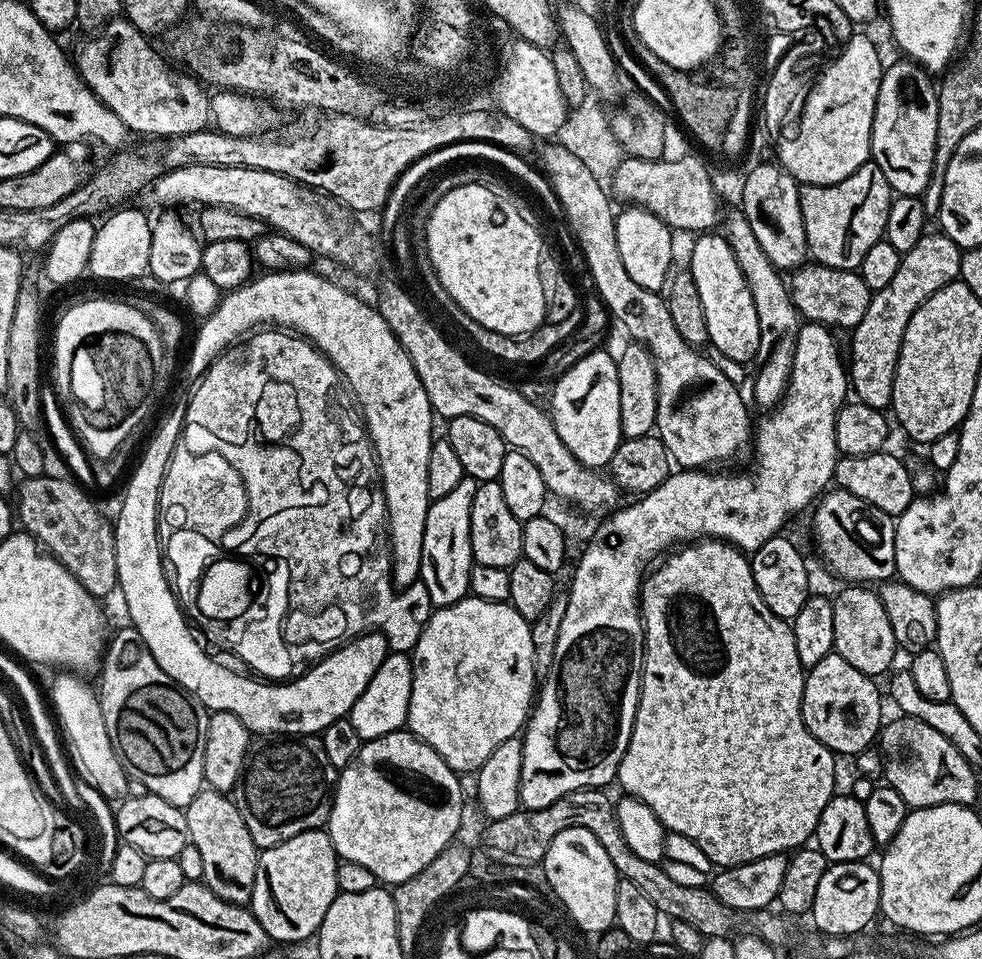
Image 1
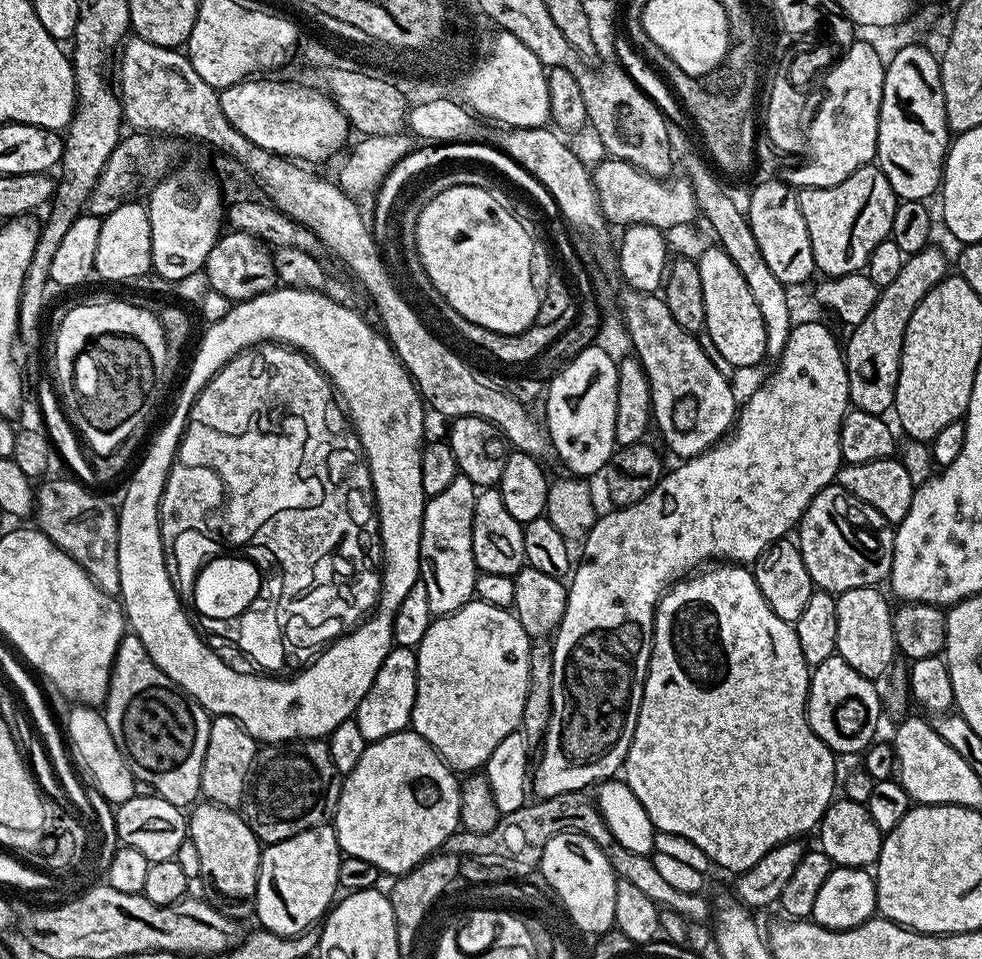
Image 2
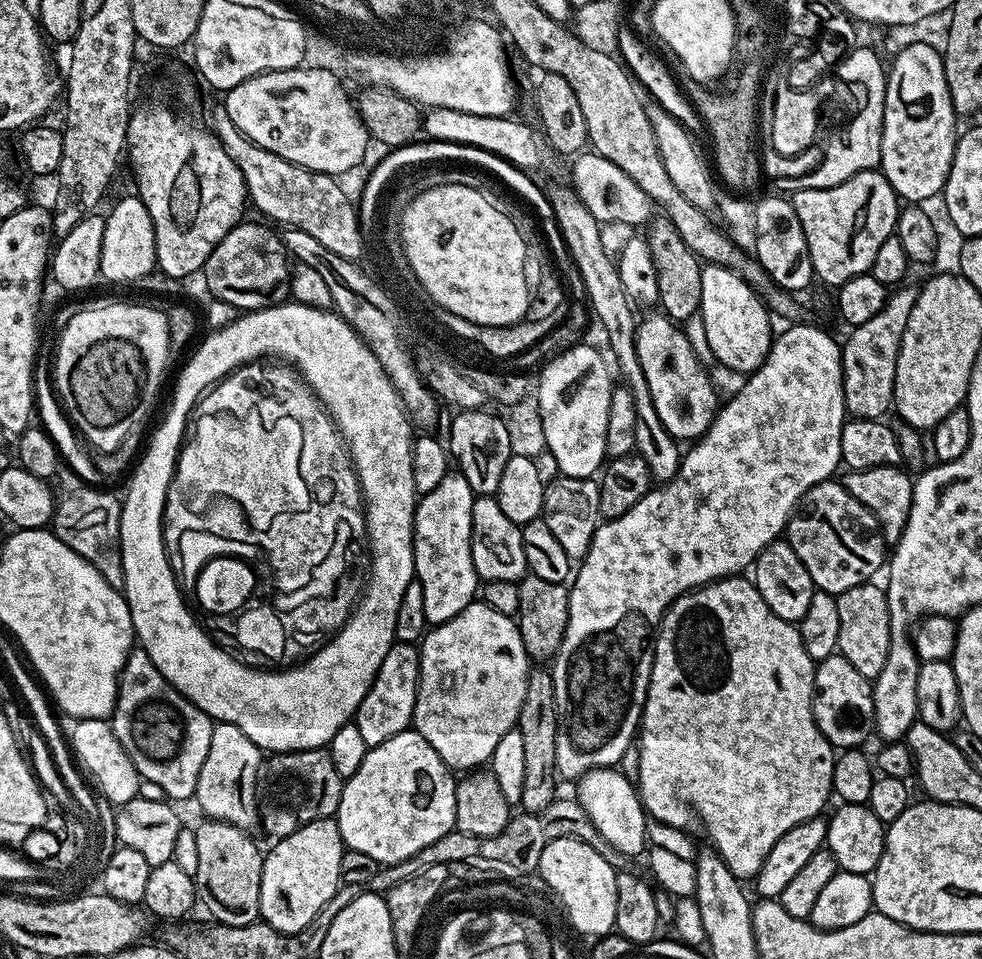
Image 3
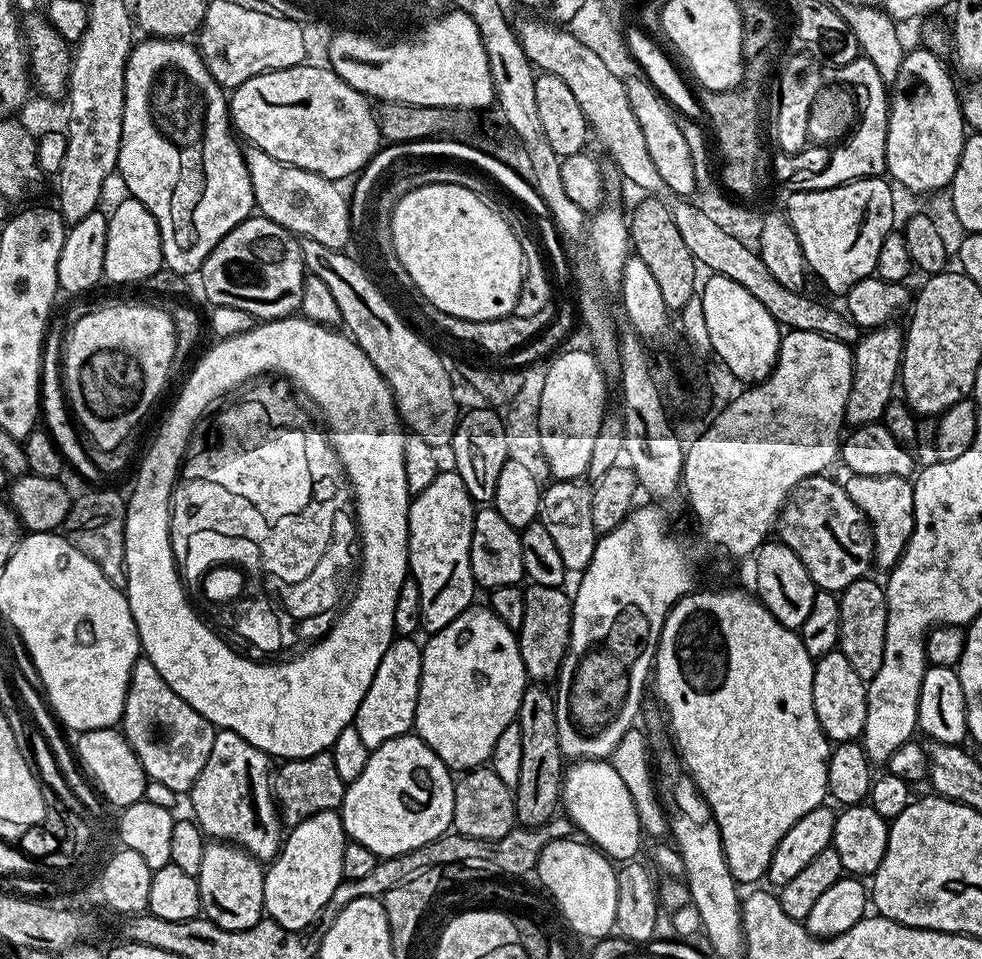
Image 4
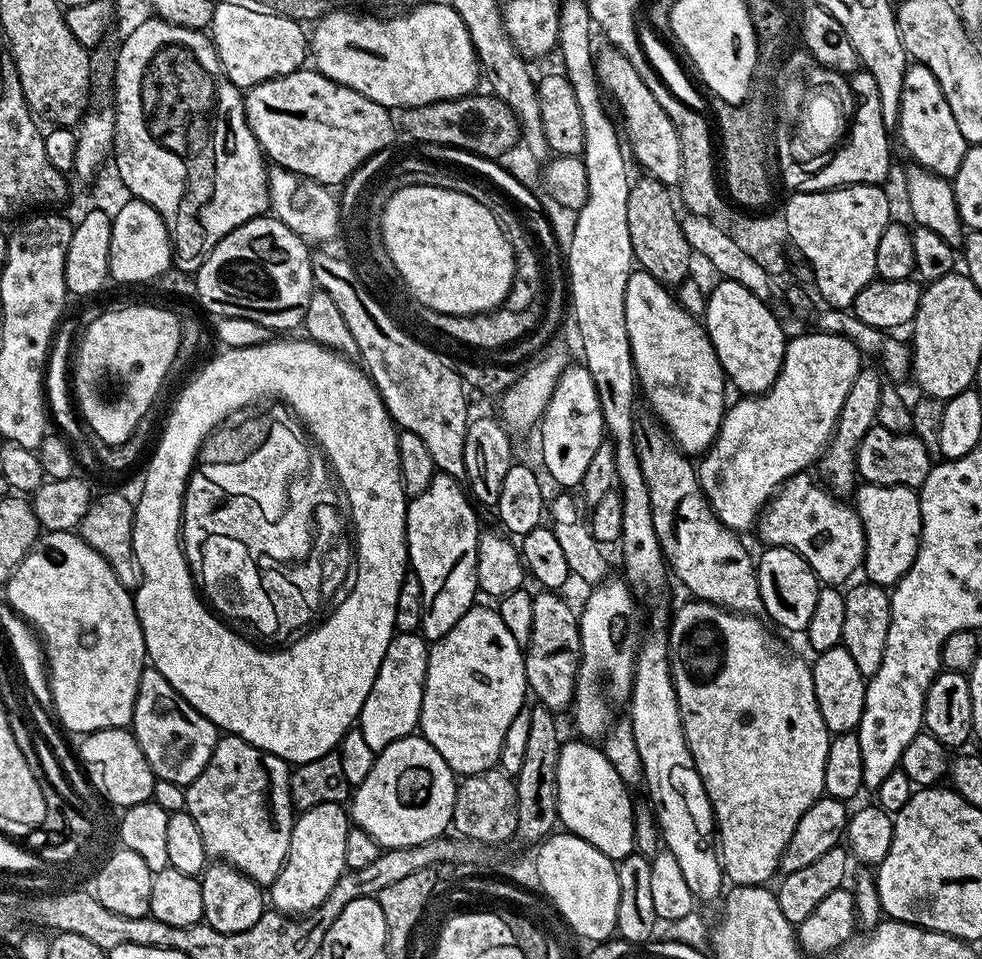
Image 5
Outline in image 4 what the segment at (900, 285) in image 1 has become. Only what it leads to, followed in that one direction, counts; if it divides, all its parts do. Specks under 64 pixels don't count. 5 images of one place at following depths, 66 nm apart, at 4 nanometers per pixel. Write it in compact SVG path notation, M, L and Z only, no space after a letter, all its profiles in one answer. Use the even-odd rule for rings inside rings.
M889 322L880 328L865 331L860 340L852 348L852 385L850 386L850 398L846 402L844 419L849 425L875 424L883 418L883 412L888 403L894 399L894 393L898 388L900 374L900 355L904 352L904 332L895 328L895 323Z

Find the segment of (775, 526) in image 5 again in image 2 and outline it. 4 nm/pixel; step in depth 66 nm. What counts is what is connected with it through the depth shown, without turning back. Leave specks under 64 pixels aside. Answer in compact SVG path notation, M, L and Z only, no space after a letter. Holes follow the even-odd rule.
M835 482L829 484L812 499L798 525L799 532L798 547L802 554L802 562L806 562L806 570L817 589L839 594L846 590L879 585L881 583L879 580L887 581L892 575L896 537L893 525L889 524L882 514L878 514L874 506L862 502Z

